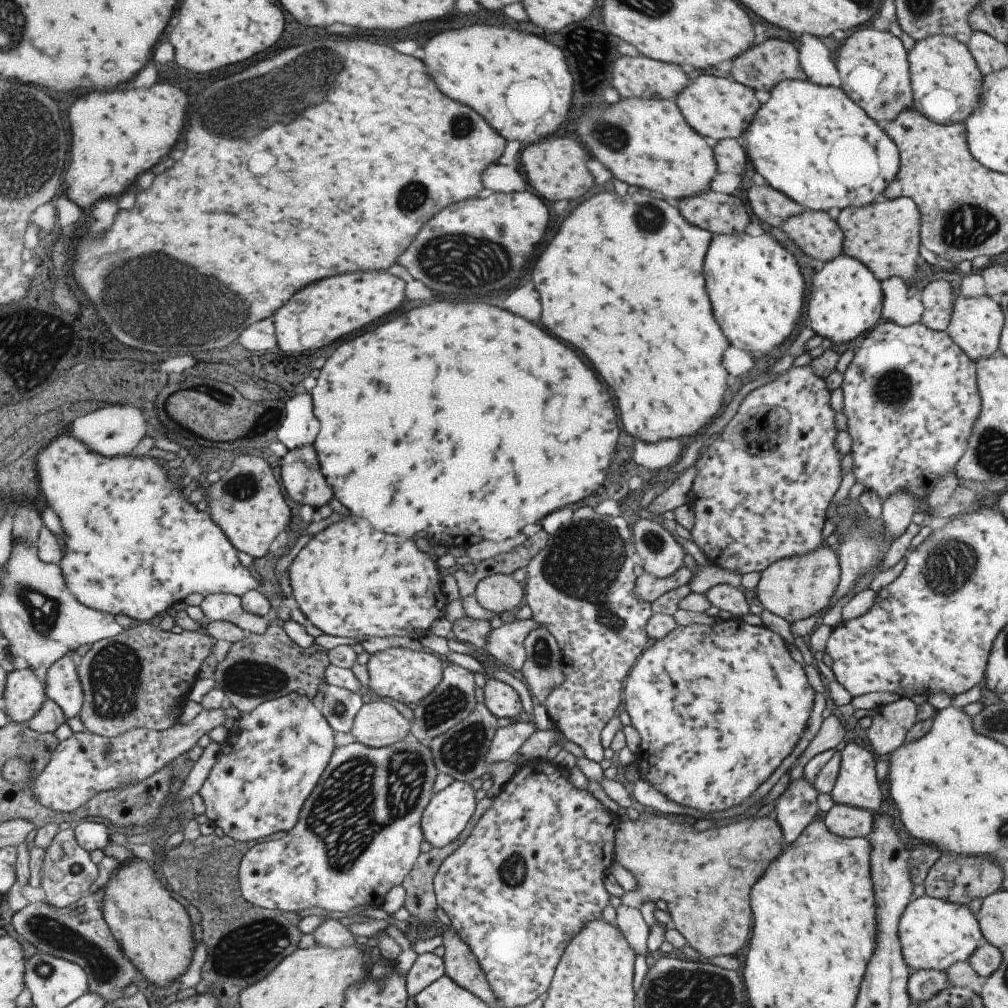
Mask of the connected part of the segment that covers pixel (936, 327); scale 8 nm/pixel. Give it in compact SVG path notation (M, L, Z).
M943 279L932 281L923 288L919 298L923 305L919 322L931 330L945 332L954 298L949 283Z

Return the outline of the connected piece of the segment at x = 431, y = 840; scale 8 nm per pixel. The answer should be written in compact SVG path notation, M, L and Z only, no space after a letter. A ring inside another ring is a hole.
M455 781L441 792L434 793L432 801L425 809L422 818L424 840L430 844L431 848L443 848L443 846L451 844L465 830L465 826L469 824L471 816L475 814L475 808L477 808L475 791L470 783Z

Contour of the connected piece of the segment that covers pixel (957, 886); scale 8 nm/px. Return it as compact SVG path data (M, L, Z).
M943 852L924 878L924 894L934 899L967 907L975 898L985 898L1001 890L1002 870L992 862L995 856L958 857Z

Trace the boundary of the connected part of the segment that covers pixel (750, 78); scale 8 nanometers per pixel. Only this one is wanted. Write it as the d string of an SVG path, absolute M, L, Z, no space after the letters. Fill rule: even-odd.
M767 39L759 45L749 47L731 61L729 71L735 82L741 83L750 89L769 92L778 82L787 79L807 80L798 61L798 49L791 43L778 39Z

